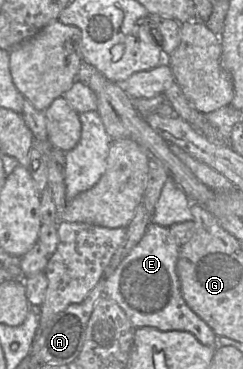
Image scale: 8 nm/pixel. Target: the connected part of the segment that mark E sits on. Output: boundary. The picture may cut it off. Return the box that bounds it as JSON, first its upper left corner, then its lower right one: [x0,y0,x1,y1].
[103,222,216,348]

